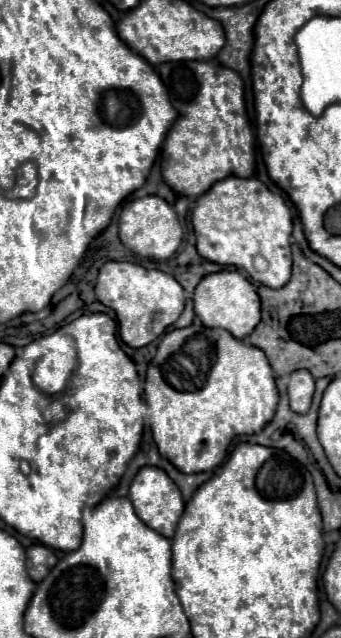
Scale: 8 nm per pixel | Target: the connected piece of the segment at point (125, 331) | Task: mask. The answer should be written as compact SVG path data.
M106 261L102 265L96 281L96 297L116 311L120 337L128 347L144 347L152 343L166 331L166 327L174 325L184 311L184 289L172 275L126 261Z

